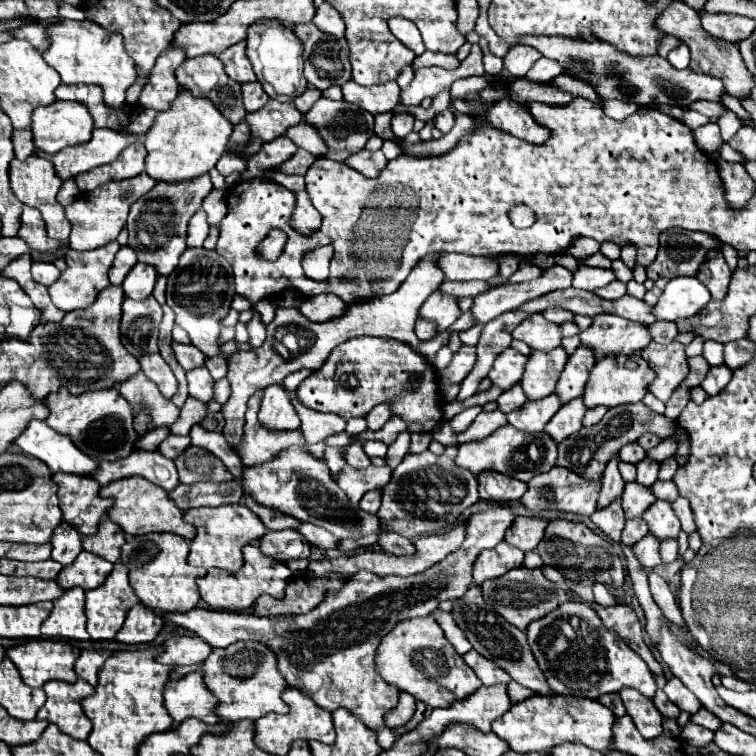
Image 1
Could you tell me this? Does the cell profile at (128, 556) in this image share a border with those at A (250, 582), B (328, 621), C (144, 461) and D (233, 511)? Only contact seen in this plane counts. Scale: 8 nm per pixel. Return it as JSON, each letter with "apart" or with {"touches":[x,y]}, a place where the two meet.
{"A":{"touches":[198,586]},"B":{"touches":[178,612]},"C":"apart","D":{"touches":[189,563]}}

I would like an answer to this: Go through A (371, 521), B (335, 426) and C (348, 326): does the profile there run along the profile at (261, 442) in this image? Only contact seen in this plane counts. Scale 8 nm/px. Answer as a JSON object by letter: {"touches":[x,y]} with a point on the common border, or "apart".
{"A":{"touches":[276,454]},"B":{"touches":[303,436]},"C":{"touches":[245,417]}}

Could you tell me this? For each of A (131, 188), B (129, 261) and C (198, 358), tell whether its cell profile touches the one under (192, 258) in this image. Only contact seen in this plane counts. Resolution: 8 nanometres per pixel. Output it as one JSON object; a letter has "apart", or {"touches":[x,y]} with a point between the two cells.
{"A":"apart","B":"apart","C":{"touches":[199,349]}}

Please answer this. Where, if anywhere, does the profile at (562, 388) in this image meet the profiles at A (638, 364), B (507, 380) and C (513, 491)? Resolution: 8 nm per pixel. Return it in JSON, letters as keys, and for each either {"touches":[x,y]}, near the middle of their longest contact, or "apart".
{"A":{"touches":[588,378]},"B":"apart","C":"apart"}

